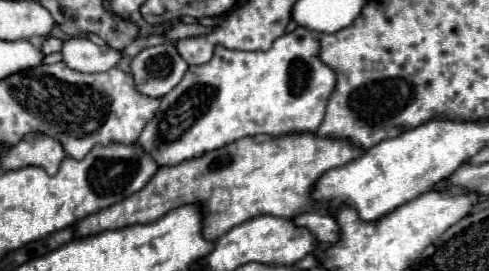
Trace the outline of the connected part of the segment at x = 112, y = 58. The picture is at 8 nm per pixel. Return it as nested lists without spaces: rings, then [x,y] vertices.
[[[83,36],[67,38],[63,44],[63,62],[77,72],[105,72],[117,66],[123,54],[111,46],[97,46]]]

